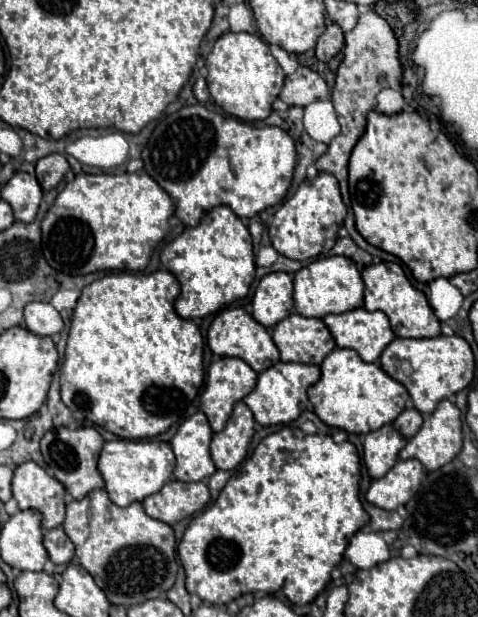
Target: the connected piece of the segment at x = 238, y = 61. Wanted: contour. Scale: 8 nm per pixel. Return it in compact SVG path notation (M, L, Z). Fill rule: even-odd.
M224 33L206 57L208 89L216 105L242 121L260 121L272 113L272 103L284 85L284 71L270 53L270 45L252 33Z

